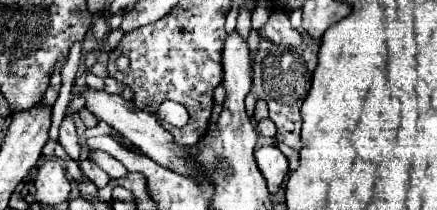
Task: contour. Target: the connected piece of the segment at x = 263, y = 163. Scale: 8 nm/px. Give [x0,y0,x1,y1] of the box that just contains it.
[254,146,288,194]

